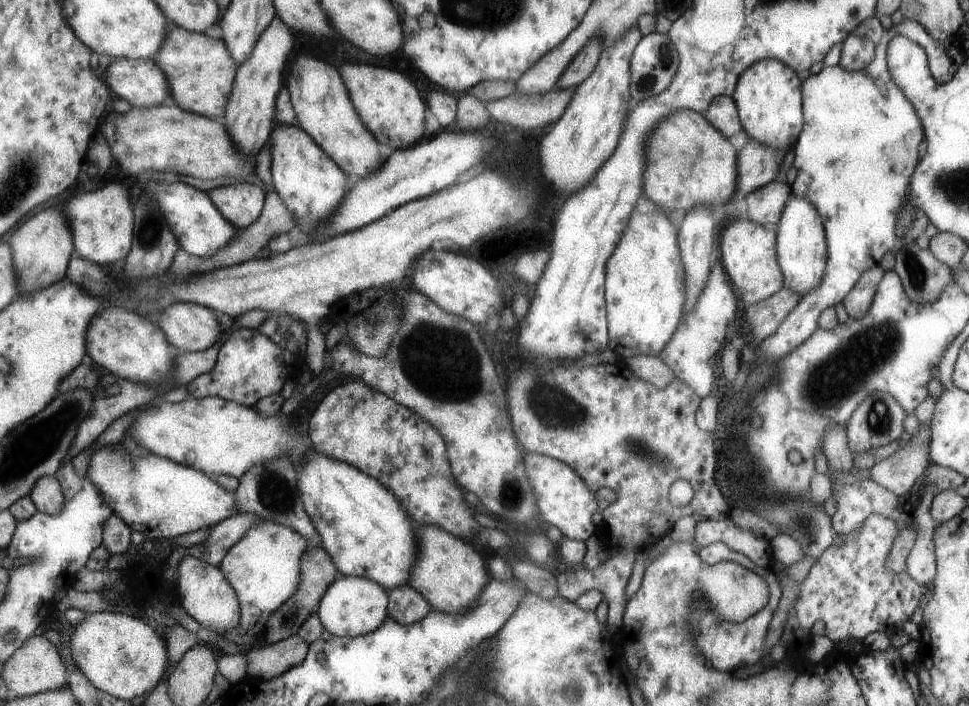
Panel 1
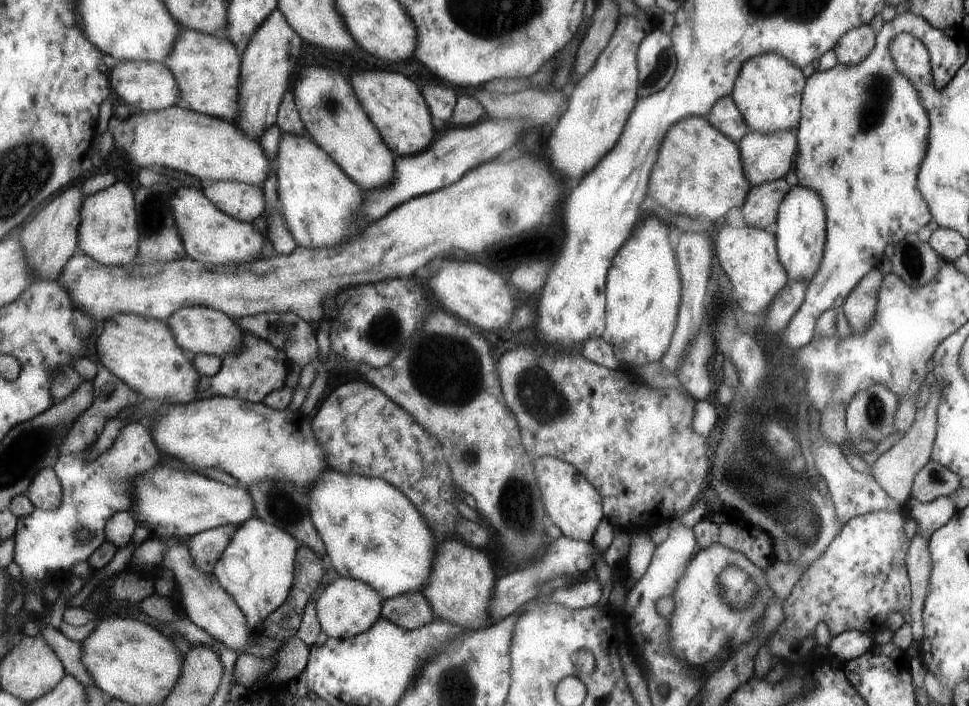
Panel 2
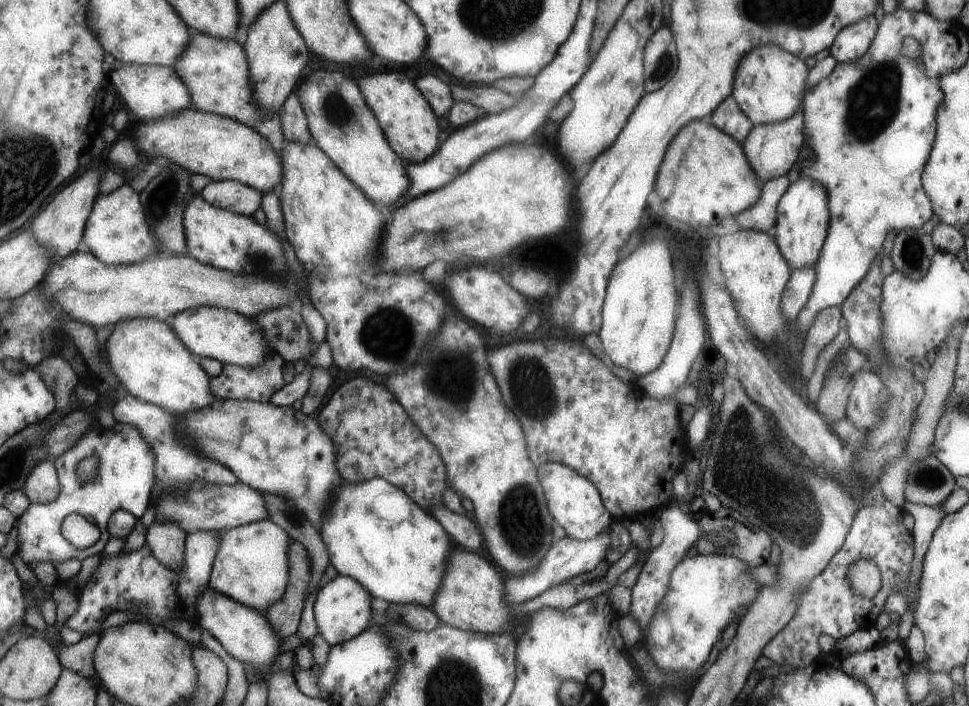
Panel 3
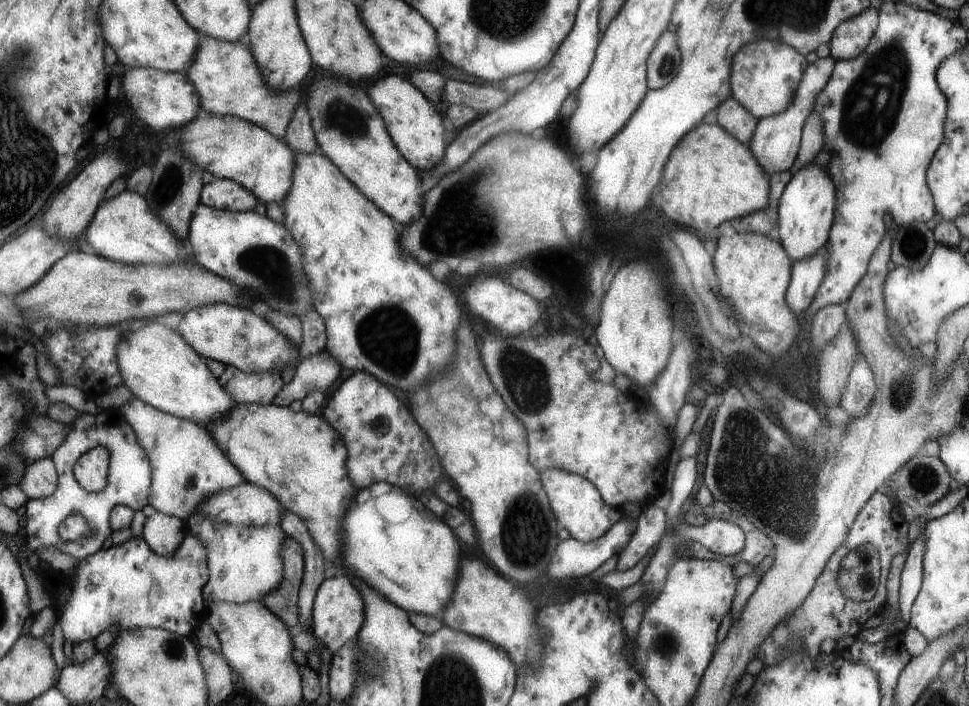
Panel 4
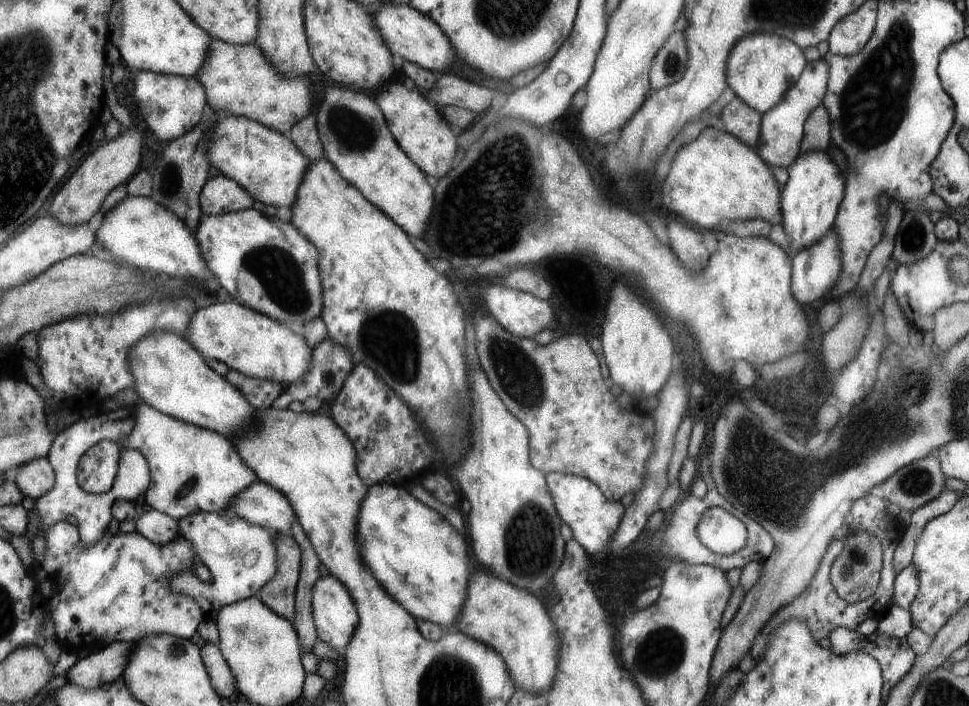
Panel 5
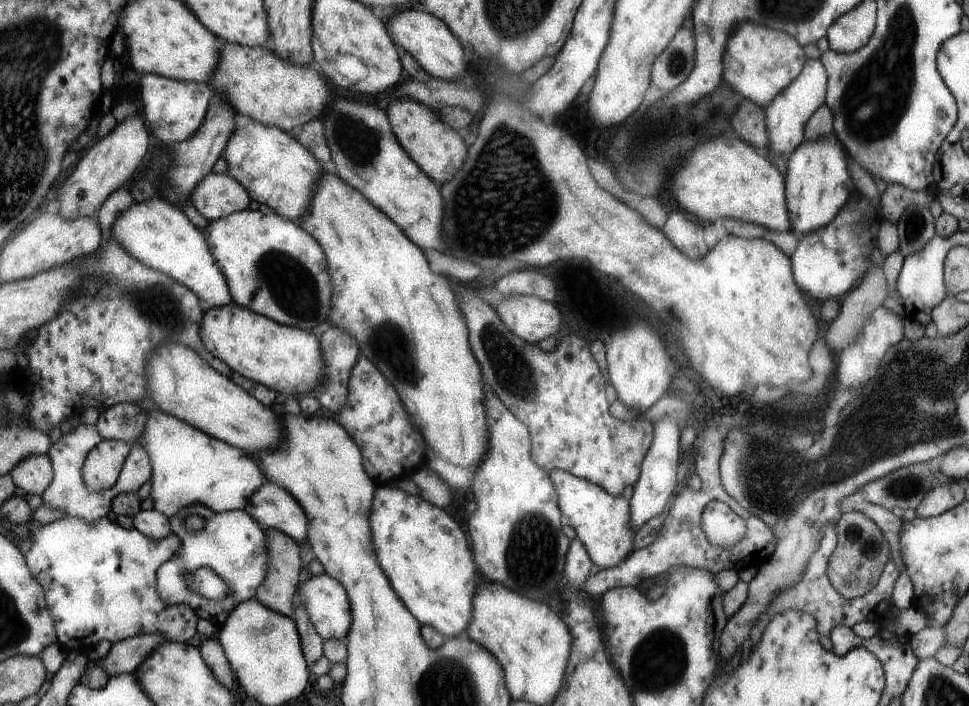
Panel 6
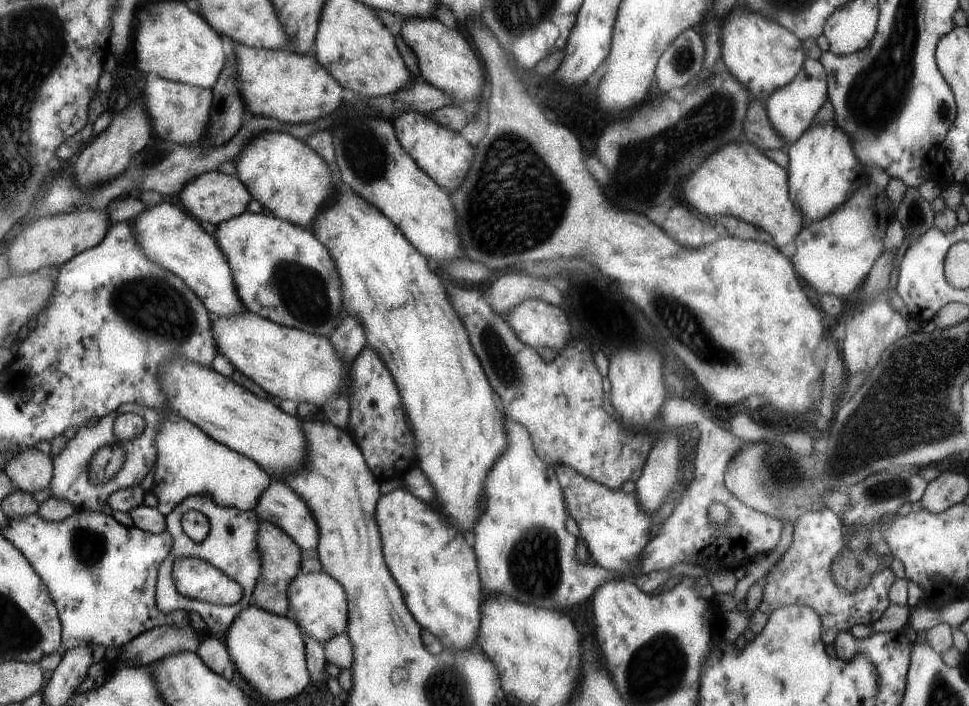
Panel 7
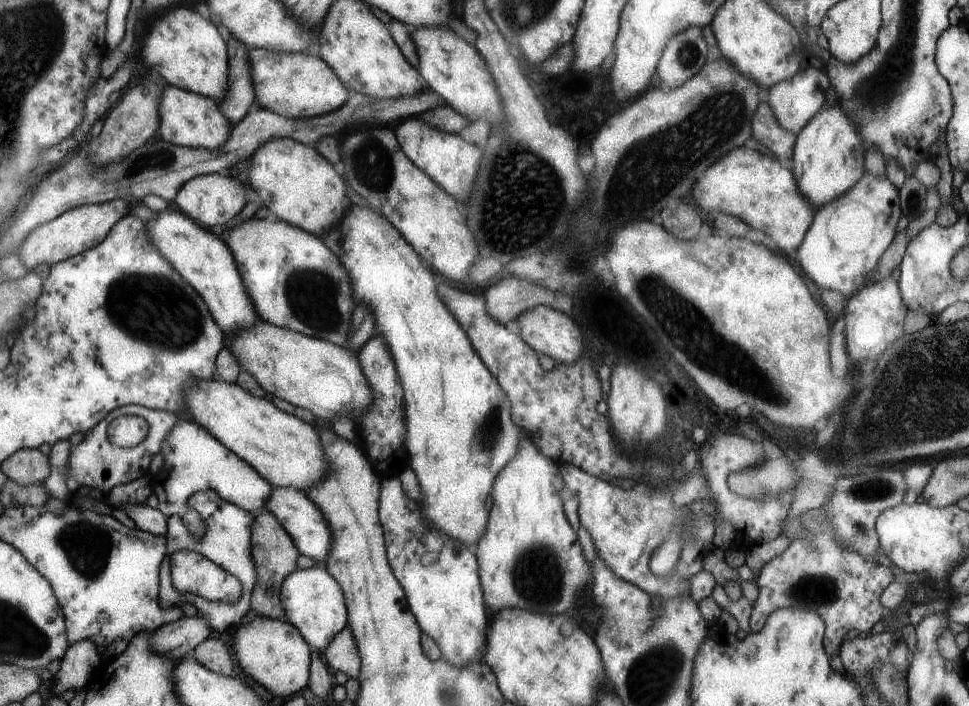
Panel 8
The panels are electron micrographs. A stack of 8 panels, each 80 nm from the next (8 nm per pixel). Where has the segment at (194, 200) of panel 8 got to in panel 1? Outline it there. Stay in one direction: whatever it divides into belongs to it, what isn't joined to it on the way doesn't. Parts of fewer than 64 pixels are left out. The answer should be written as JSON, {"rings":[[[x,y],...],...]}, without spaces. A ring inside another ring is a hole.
{"rings":[[[238,183],[209,190],[215,206],[238,229],[251,226],[264,212],[267,193],[255,184]]]}

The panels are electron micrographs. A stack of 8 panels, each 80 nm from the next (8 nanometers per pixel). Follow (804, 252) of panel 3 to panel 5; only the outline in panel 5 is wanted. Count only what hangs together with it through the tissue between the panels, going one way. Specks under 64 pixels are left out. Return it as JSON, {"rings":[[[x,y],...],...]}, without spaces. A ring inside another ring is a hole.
{"rings":[[[821,150],[799,152],[787,166],[787,181],[781,190],[781,226],[793,250],[811,246],[832,229],[845,194],[843,173]]]}

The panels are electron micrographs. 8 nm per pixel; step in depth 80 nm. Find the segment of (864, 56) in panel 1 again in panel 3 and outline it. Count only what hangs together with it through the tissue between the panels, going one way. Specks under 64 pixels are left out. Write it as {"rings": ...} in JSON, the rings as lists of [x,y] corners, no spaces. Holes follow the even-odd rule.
{"rings":[[[873,14],[845,26],[836,38],[833,38],[832,46],[829,48],[830,56],[837,63],[857,61],[857,58],[860,58],[872,45],[877,28]]]}

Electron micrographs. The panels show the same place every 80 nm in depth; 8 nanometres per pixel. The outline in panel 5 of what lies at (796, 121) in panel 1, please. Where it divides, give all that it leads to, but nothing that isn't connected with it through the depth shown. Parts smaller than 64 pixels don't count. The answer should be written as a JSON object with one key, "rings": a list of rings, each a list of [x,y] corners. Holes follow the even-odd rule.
{"rings":[[[753,32],[753,34],[741,36],[732,50],[729,50],[725,64],[727,66],[726,86],[747,106],[751,106],[761,115],[784,98],[785,92],[795,84],[797,78],[800,78],[806,66],[800,47],[787,38],[767,34],[767,32],[763,34]]]}

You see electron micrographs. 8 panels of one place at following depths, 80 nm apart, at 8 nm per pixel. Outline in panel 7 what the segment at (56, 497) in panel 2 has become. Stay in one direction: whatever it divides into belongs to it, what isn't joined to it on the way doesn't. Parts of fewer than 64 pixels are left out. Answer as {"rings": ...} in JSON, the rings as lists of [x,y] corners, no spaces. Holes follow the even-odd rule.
{"rings":[[[33,447],[23,448],[7,464],[5,472],[19,490],[37,494],[52,484],[54,458]]]}

